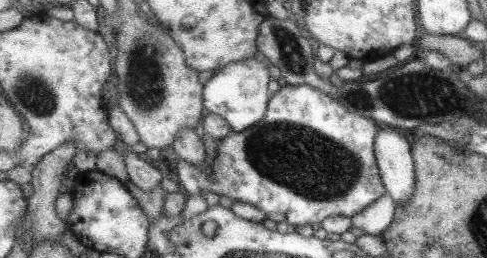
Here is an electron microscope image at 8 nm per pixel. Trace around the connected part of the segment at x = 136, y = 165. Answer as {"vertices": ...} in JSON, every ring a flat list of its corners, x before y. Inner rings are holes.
{"vertices":[[120,145,118,149,125,157,125,166,127,166,127,173,131,183,141,188,146,194,149,194,154,188,159,188,162,175,157,167,143,161,129,146]]}

